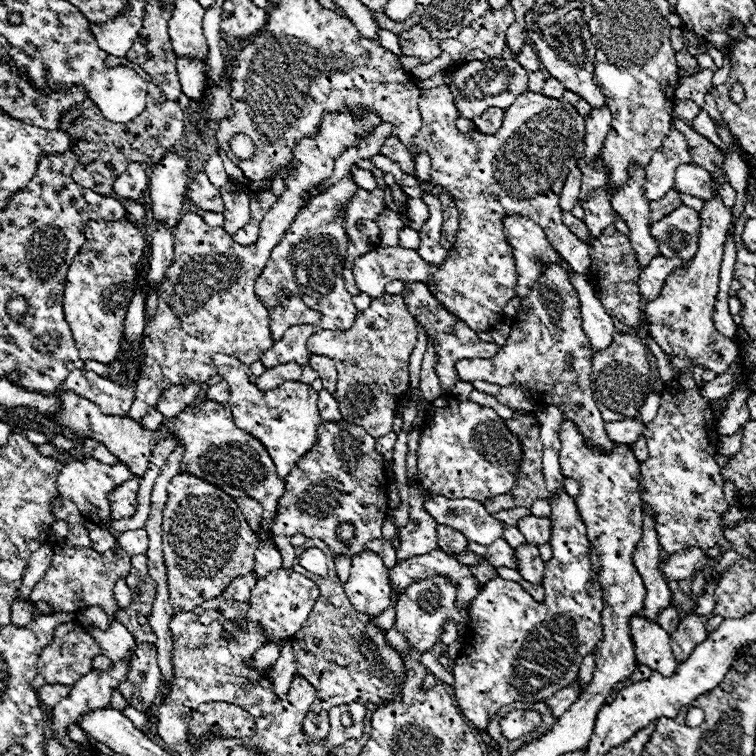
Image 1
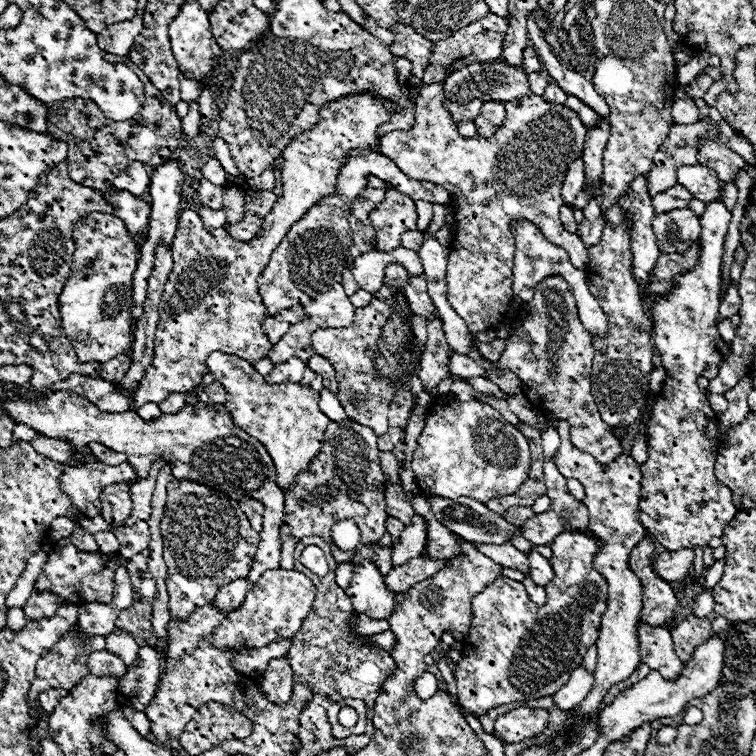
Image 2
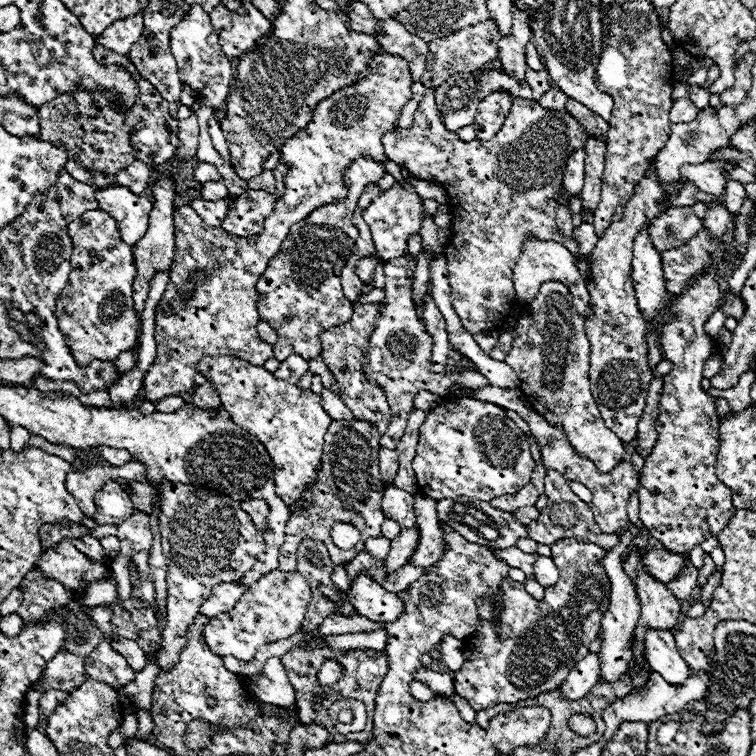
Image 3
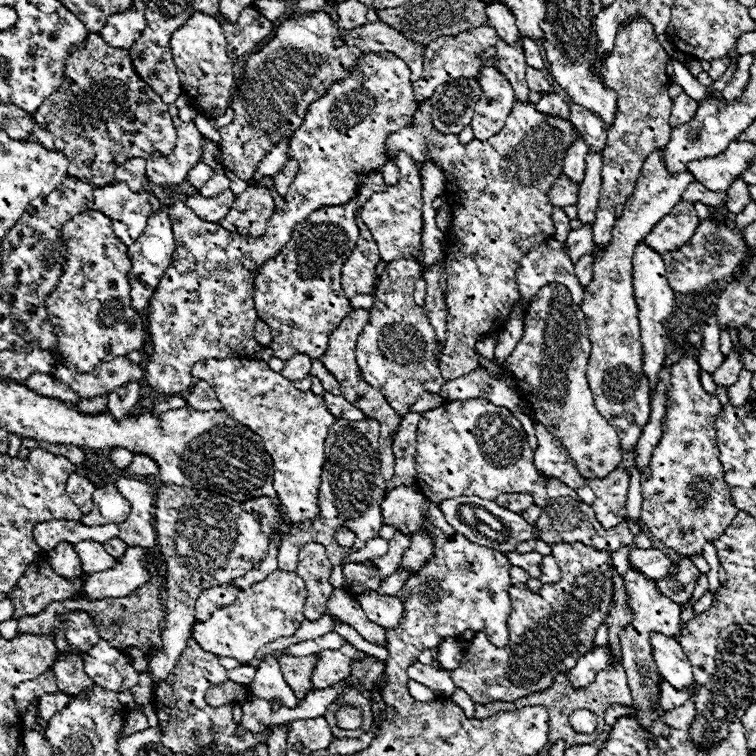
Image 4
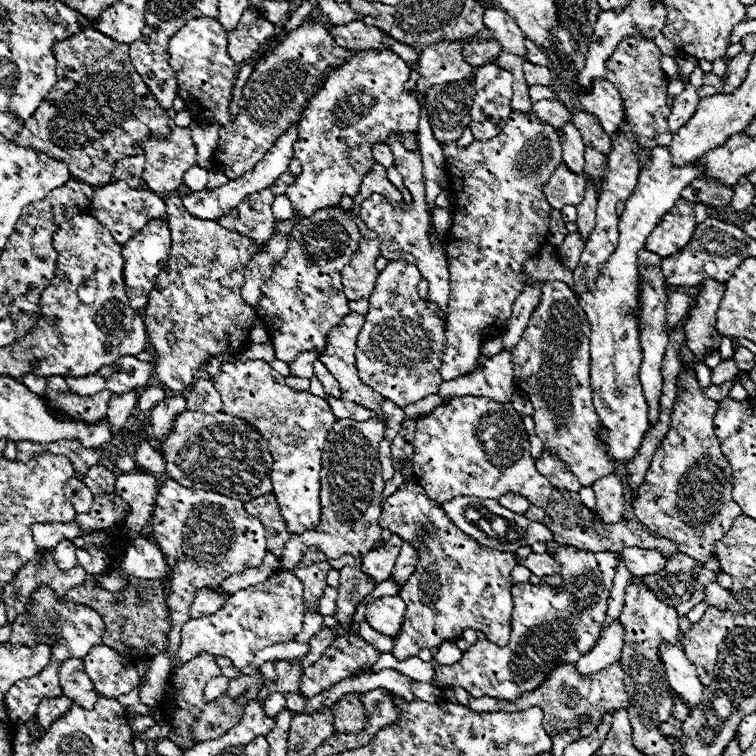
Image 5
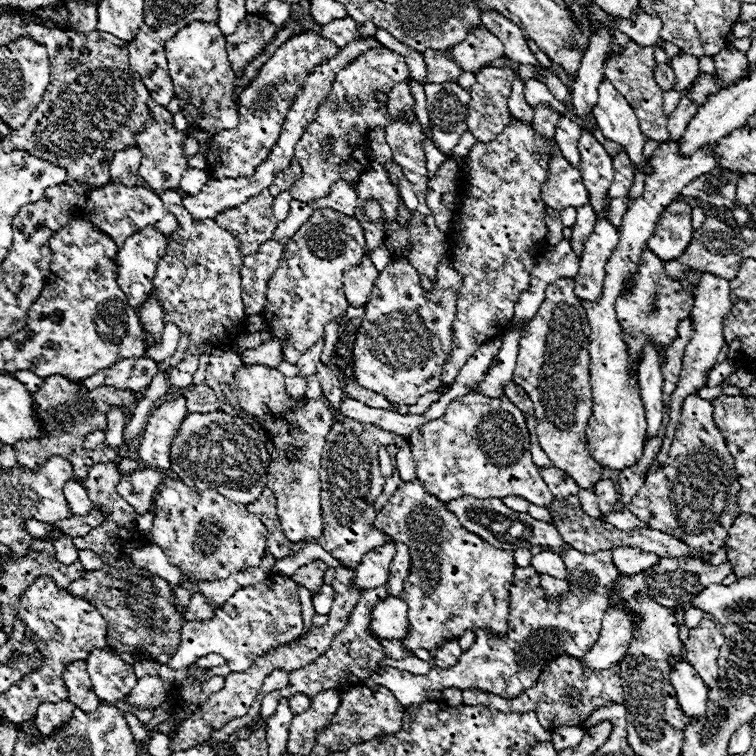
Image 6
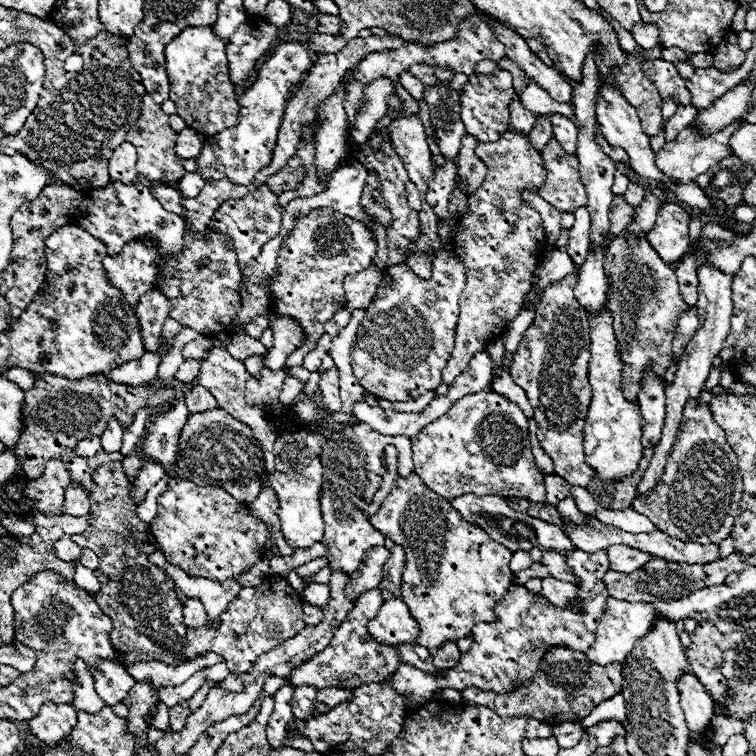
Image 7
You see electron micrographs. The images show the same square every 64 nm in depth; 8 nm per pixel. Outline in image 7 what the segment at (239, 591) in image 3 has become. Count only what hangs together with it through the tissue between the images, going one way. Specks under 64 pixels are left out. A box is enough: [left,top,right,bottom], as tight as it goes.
[184,598,208,626]

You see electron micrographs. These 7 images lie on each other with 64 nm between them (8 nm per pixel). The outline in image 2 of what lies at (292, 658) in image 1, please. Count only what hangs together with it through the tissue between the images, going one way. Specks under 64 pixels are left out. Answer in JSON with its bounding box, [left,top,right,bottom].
[258,656,292,704]

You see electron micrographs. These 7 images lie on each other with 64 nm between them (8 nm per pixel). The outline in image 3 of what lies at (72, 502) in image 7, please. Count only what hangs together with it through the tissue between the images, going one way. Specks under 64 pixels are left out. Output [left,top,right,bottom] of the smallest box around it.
[66,462,146,516]

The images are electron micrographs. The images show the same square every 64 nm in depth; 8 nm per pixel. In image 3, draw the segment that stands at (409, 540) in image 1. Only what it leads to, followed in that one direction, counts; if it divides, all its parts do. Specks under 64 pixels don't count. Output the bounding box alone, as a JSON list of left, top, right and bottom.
[386,526,418,572]

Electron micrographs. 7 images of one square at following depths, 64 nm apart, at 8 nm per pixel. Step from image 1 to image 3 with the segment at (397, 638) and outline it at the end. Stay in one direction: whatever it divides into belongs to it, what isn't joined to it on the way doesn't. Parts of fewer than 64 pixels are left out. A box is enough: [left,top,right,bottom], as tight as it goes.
[328,630,386,650]

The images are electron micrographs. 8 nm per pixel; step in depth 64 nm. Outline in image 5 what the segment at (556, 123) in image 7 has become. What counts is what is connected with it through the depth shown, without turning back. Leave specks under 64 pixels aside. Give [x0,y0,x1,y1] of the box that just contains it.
[562,122,584,174]

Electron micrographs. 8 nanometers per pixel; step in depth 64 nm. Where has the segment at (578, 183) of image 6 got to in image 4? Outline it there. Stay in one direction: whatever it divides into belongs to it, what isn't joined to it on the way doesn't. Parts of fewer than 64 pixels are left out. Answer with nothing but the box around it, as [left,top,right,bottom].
[548,176,578,206]

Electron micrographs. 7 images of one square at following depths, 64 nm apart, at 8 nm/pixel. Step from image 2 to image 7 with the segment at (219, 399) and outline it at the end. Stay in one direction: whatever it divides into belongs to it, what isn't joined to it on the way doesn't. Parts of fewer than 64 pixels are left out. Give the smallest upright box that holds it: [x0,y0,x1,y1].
[184,386,218,414]

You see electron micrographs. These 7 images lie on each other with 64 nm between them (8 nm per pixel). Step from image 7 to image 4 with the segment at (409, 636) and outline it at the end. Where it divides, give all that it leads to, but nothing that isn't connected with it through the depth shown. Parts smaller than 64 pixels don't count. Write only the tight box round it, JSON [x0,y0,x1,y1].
[356,590,404,628]

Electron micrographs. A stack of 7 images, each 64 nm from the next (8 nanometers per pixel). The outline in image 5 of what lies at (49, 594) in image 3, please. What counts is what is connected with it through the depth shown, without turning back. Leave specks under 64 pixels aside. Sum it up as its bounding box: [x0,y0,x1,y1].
[2,548,86,622]

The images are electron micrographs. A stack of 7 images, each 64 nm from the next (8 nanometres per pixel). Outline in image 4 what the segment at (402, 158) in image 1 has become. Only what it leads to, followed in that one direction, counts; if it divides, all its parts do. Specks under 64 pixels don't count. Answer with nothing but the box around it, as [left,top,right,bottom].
[386,100,580,380]

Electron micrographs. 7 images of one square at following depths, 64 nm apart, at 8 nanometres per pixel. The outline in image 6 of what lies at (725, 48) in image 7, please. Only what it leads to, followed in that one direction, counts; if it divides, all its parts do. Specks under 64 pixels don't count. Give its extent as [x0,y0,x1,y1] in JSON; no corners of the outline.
[714,46,748,86]

